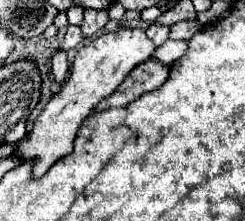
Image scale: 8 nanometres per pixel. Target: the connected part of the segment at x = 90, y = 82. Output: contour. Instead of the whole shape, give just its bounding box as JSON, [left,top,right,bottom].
[16,27,156,177]

